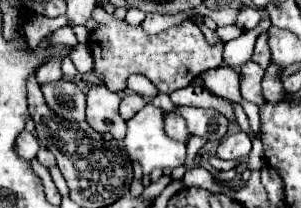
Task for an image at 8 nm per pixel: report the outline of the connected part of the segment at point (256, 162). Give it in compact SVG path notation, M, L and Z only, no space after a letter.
M251 137L252 140L252 149L249 153L249 163L247 168L244 172L241 173L241 179L243 181L247 181L251 173L255 170L260 170L265 165L265 157L264 157L264 150L263 144L261 139L258 137Z

